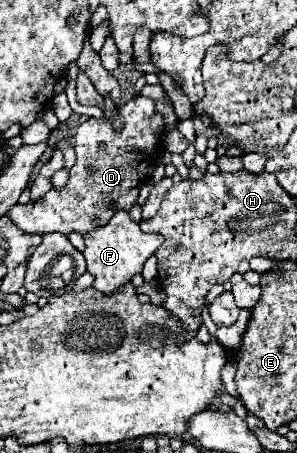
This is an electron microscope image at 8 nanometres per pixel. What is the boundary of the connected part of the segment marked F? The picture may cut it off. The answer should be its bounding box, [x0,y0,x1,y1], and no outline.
[83,211,163,295]

